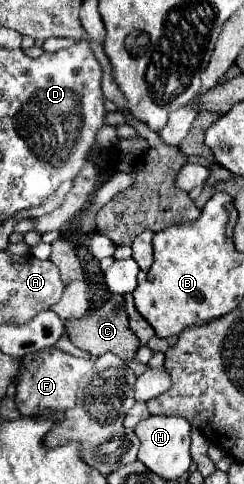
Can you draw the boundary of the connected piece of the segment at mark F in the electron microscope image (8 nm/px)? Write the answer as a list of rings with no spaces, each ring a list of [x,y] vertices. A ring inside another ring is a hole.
[[[46,348],[42,352],[38,352],[22,368],[22,376],[20,376],[20,382],[16,388],[16,408],[20,410],[22,416],[38,416],[44,410],[64,412],[68,408],[74,408],[78,382],[88,370],[92,370],[92,366],[94,366],[94,360],[76,358],[58,348]]]

